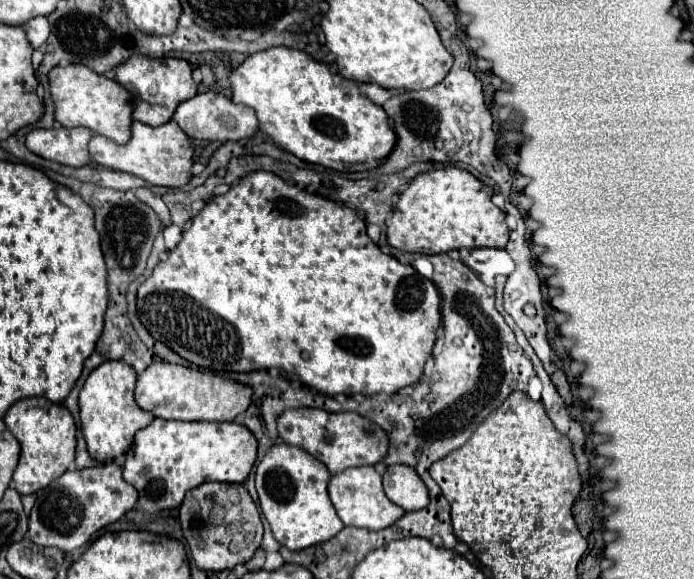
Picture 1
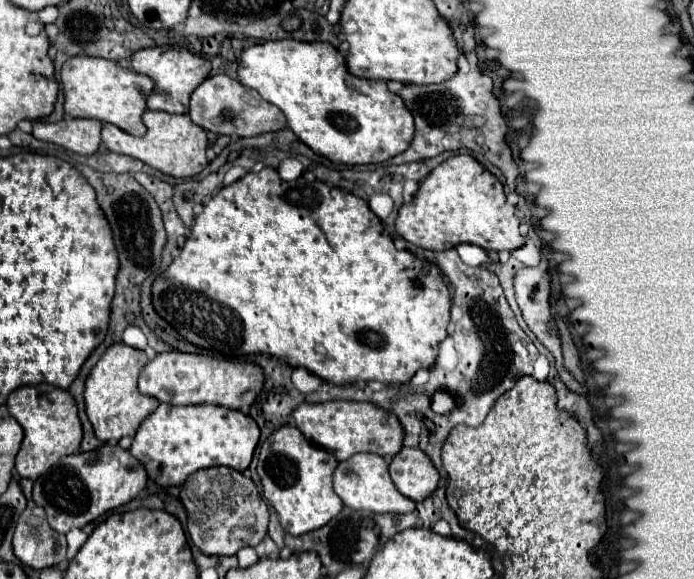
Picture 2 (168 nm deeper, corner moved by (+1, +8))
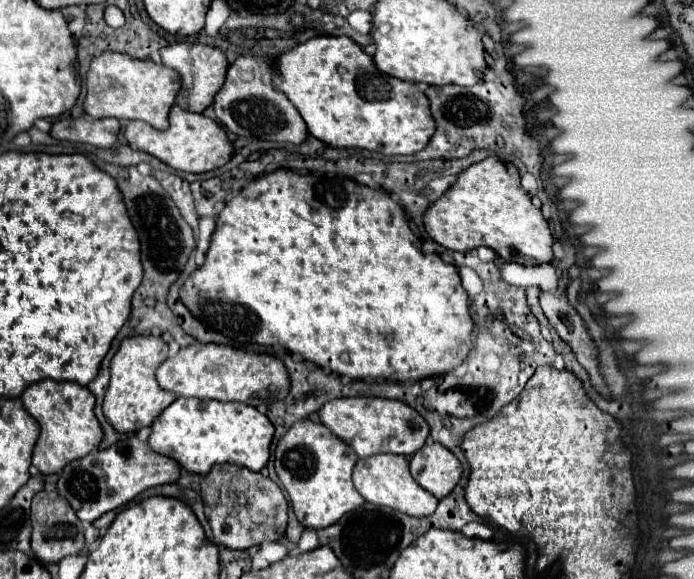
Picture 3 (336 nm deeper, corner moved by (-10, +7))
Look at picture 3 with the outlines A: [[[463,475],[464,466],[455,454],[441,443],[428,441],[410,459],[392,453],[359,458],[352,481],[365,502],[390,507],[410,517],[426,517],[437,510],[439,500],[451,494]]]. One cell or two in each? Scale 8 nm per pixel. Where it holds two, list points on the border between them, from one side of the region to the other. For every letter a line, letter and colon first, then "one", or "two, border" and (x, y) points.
A: two, border (409, 459), (409, 470), (412, 477), (438, 500)

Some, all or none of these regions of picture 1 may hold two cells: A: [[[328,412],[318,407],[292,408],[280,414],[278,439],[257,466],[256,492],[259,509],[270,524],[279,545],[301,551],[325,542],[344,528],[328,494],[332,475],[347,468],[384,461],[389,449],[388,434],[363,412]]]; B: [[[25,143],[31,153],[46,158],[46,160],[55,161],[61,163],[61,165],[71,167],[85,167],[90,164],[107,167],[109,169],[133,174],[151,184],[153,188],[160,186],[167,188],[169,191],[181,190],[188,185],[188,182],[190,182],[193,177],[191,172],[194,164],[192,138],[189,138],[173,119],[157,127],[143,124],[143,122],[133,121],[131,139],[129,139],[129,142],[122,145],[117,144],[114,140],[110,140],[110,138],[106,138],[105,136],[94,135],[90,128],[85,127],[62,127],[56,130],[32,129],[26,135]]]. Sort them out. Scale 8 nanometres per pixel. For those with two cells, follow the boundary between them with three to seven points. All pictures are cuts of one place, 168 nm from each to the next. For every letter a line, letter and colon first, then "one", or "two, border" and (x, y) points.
A: two, border (279, 441), (299, 445), (316, 457), (331, 475)
B: two, border (93, 134), (87, 144), (90, 159), (93, 163)

